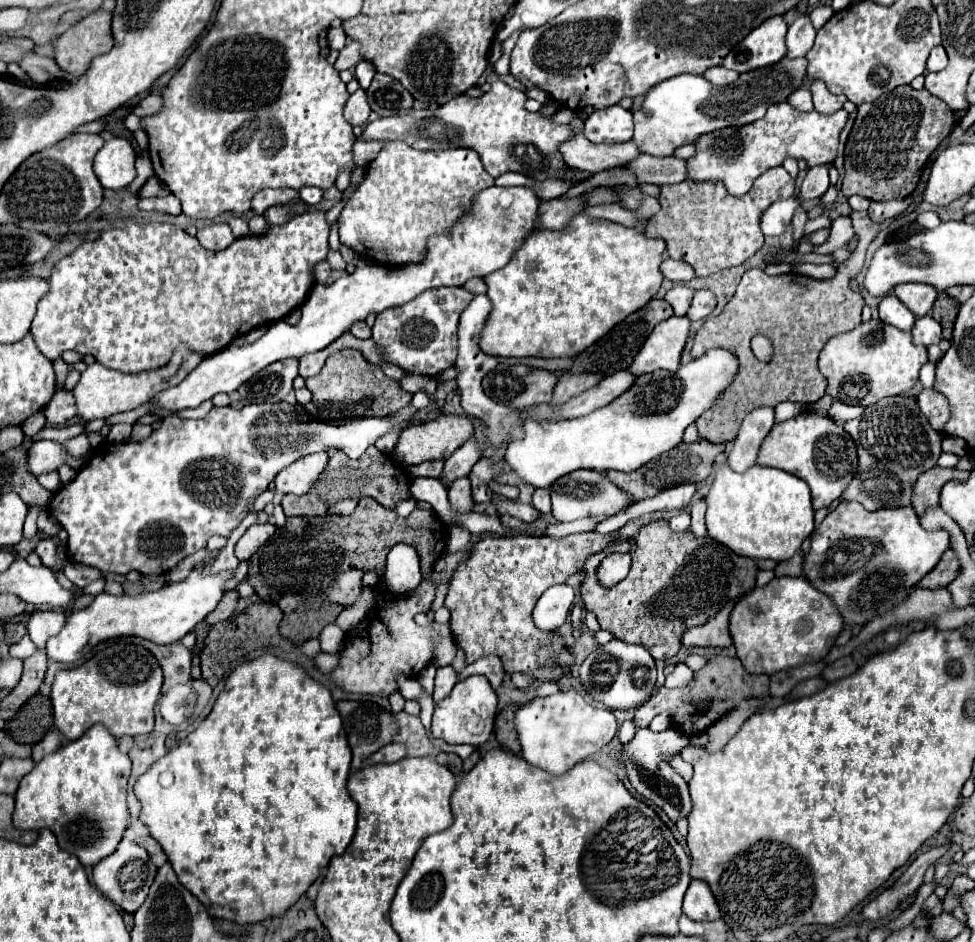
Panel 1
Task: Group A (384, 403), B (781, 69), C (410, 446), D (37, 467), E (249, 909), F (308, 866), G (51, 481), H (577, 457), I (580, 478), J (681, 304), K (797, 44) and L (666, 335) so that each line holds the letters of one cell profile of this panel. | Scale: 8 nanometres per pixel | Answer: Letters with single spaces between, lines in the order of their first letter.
A
B
C
D
E F
G
H
I
J
K
L

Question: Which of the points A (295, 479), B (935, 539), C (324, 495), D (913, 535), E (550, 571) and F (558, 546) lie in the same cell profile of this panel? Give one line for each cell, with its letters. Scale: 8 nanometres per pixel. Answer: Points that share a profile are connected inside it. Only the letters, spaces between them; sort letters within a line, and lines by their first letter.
A
B D
C
E F

